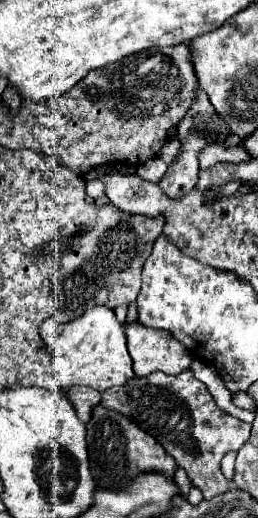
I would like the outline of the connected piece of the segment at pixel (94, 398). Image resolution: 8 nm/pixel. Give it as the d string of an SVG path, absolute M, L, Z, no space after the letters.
M70 387L66 389L66 395L82 423L86 423L92 415L92 407L100 403L100 393L94 391L92 387Z

